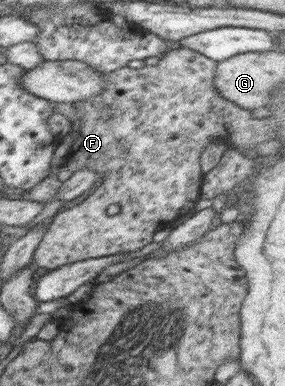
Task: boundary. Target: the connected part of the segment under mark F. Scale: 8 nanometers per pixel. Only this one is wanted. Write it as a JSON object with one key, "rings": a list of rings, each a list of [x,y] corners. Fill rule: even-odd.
{"rings":[[[181,47],[179,50],[168,50],[163,54],[160,62],[152,66],[152,80],[144,80],[144,88],[140,88],[140,104],[136,104],[135,111],[130,107],[124,106],[123,96],[114,86],[112,86],[112,88],[108,87],[107,90],[105,86],[105,90],[103,90],[99,96],[95,96],[95,98],[83,100],[83,102],[80,103],[73,103],[74,107],[77,108],[78,115],[80,115],[80,117],[81,115],[83,116],[83,123],[81,123],[80,118],[78,123],[76,123],[80,124],[79,126],[72,125],[72,145],[68,154],[63,158],[60,167],[66,165],[72,172],[76,172],[78,169],[92,169],[97,172],[97,182],[93,184],[95,188],[92,188],[92,192],[88,192],[87,198],[84,200],[76,200],[76,204],[72,204],[72,208],[68,208],[68,210],[59,212],[54,216],[53,222],[48,225],[45,235],[35,250],[33,256],[34,267],[39,266],[45,270],[54,270],[66,264],[72,264],[86,259],[100,258],[118,253],[131,253],[132,251],[140,250],[147,244],[150,244],[150,242],[153,242],[156,232],[160,229],[173,225],[176,218],[194,211],[196,204],[201,198],[201,180],[203,177],[201,171],[201,155],[205,151],[205,148],[207,148],[211,142],[224,140],[224,138],[228,136],[228,134],[226,134],[228,124],[230,124],[230,126],[234,124],[234,128],[242,128],[242,126],[252,118],[251,111],[245,110],[241,106],[230,102],[230,100],[225,99],[218,92],[214,83],[216,64],[216,61],[186,47]],[[112,204],[120,206],[120,212],[118,212],[116,216],[108,216],[106,213],[108,207]]]}

